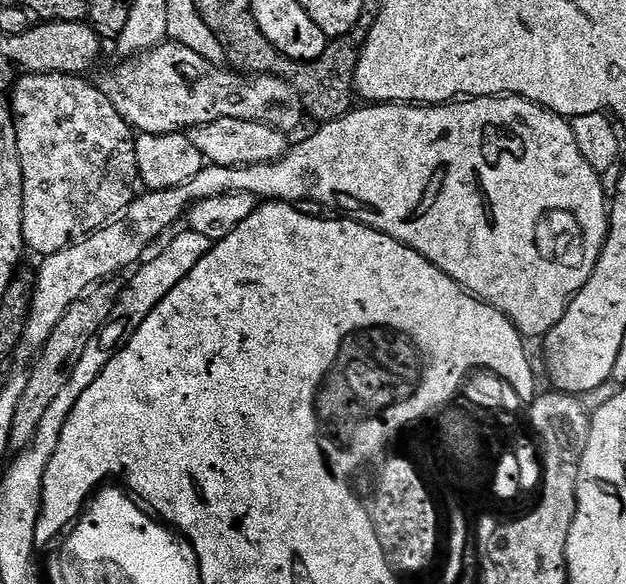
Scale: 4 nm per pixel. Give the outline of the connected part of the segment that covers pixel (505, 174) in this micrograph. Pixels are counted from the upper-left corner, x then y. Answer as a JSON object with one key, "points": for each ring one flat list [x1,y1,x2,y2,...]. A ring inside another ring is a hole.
{"points":[[474,96,435,106,372,102,364,107,368,108,357,107,355,110,347,112,342,118,321,123,317,127,320,129,313,136,306,137,297,148,296,145,291,147,288,155,282,156,278,160,262,164,231,164,230,166,209,163,190,182,186,182,182,186,157,192,145,191,143,194,137,195,120,219,107,224,101,232,88,236,78,244,71,244,70,247,58,254,43,257,44,265,40,268,40,278,34,286,26,330,22,334,22,342,16,347,16,356,19,359,29,360,29,362,35,361,43,352,44,344,54,334,54,328,62,322,62,318,72,304,81,300,93,288,116,278,112,276,118,275,123,268,130,267,129,269,131,269,133,266,139,265,145,259,144,251,167,228,174,227,179,220,181,223,193,204,206,198,218,198,222,194,254,194,261,201,299,202,304,199,312,199,314,202,326,204,332,210,340,207,344,211,341,213,347,214,351,219,358,220,361,224,370,226,379,232,384,232,390,238,394,238,418,254,422,254,431,264,438,266,438,270,442,270,450,279,462,285,465,290,477,296,479,300,485,300,487,304,494,306,502,314,506,314,512,325,520,331,521,336,525,338,547,336,548,331,564,317,574,297,588,285,588,280,594,274,604,244,608,240,610,227,610,200,609,197,604,197,604,184,600,181,603,180,601,173,593,169,590,161,580,152,579,140,575,136,571,123,558,113,542,107,541,104,527,100,525,96]]}

